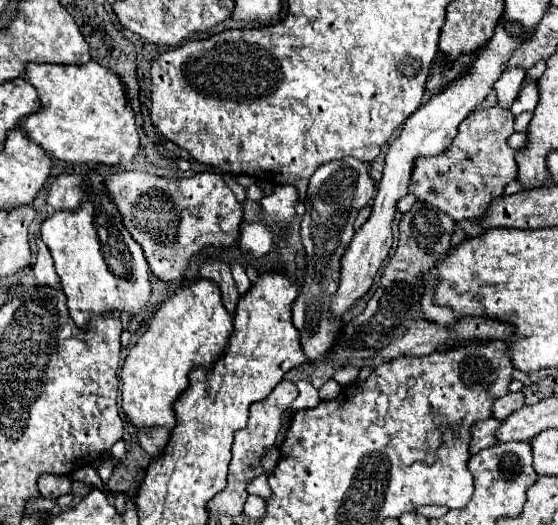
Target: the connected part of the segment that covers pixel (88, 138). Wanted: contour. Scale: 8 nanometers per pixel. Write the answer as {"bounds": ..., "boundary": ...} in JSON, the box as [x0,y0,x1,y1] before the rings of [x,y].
{"bounds":[18,61,140,165],"boundary":[[[96,61],[84,65],[28,63],[24,77],[34,85],[40,109],[18,123],[50,159],[86,165],[126,165],[140,147],[134,111],[122,81]]]}

